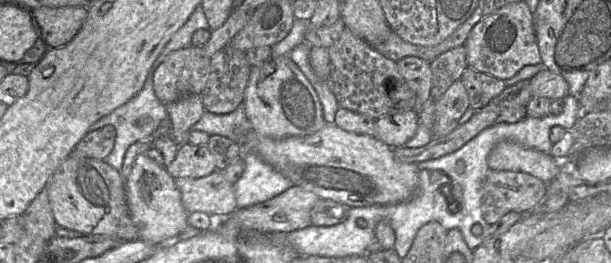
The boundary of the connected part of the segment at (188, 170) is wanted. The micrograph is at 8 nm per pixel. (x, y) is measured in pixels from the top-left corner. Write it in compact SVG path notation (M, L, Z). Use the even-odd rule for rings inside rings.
M179 145L175 160L167 167L174 178L201 178L216 170L215 159L207 145Z

